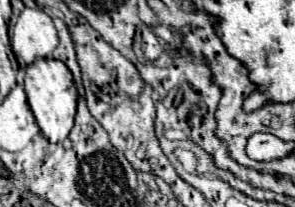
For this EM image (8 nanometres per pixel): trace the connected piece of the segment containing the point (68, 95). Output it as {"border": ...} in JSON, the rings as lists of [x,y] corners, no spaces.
{"border":[[[51,57],[37,59],[35,63],[31,63],[27,67],[25,93],[27,93],[27,103],[37,119],[41,133],[51,143],[63,141],[69,135],[69,131],[73,129],[73,121],[75,121],[75,113],[77,113],[77,99],[79,99],[77,87],[73,83],[73,73],[69,71],[69,67],[63,61],[57,61]]]}

